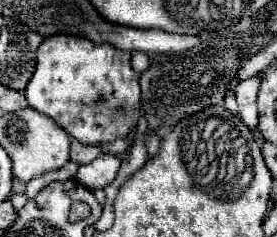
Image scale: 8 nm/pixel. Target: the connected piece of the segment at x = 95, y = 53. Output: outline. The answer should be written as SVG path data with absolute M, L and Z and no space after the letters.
M55 34L41 42L37 48L37 66L25 88L29 106L53 118L67 134L77 138L81 144L105 144L115 138L125 136L139 120L141 112L141 92L139 74L131 68L131 54L113 48L111 44L93 44L87 38L77 38L69 34Z

